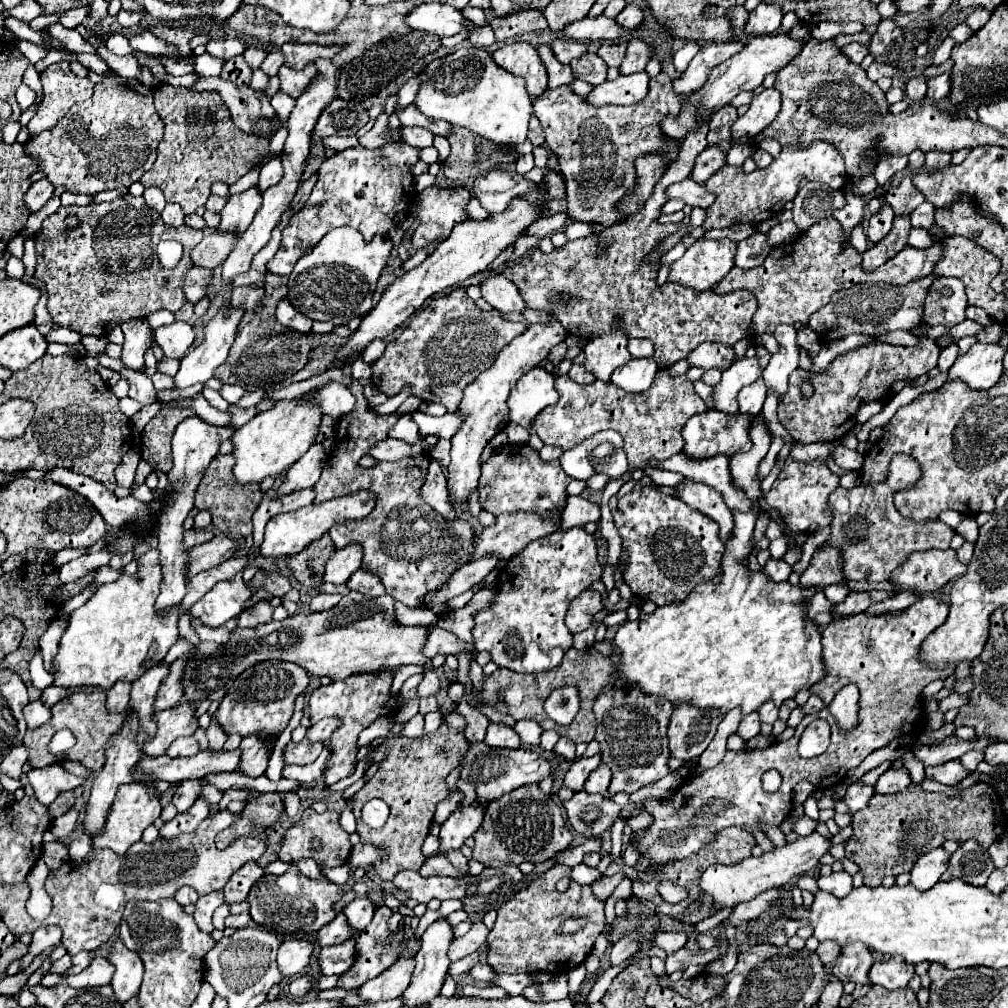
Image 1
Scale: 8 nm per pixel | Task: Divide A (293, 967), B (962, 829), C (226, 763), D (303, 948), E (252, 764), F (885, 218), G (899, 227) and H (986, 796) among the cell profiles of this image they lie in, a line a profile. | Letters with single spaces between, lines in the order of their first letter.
A D
B H
C
E
F
G

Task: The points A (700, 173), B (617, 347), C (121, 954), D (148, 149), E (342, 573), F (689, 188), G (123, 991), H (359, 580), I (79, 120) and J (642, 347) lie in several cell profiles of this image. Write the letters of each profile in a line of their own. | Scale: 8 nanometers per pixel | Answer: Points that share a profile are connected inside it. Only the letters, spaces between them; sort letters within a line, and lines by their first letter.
A
B
C G
D I
E
F
H
J

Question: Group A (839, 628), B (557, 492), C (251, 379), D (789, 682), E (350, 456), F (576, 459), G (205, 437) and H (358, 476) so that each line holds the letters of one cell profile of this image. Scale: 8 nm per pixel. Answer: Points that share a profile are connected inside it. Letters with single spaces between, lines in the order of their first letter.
A
B
C
D
E H
F
G

